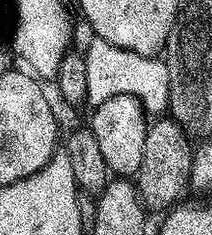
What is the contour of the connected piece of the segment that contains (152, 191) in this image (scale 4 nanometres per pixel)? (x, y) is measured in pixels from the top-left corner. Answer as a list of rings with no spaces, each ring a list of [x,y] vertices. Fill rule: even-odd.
[[[159,118],[154,122],[156,124],[152,123],[145,134],[144,149],[137,173],[137,187],[144,209],[167,210],[184,199],[183,191],[188,191],[191,183],[193,140],[175,120]]]

